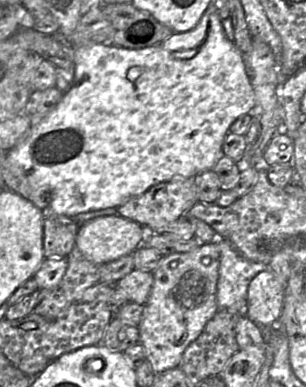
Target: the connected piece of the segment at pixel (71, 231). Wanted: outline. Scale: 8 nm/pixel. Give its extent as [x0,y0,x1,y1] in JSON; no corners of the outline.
[42,207,80,258]

